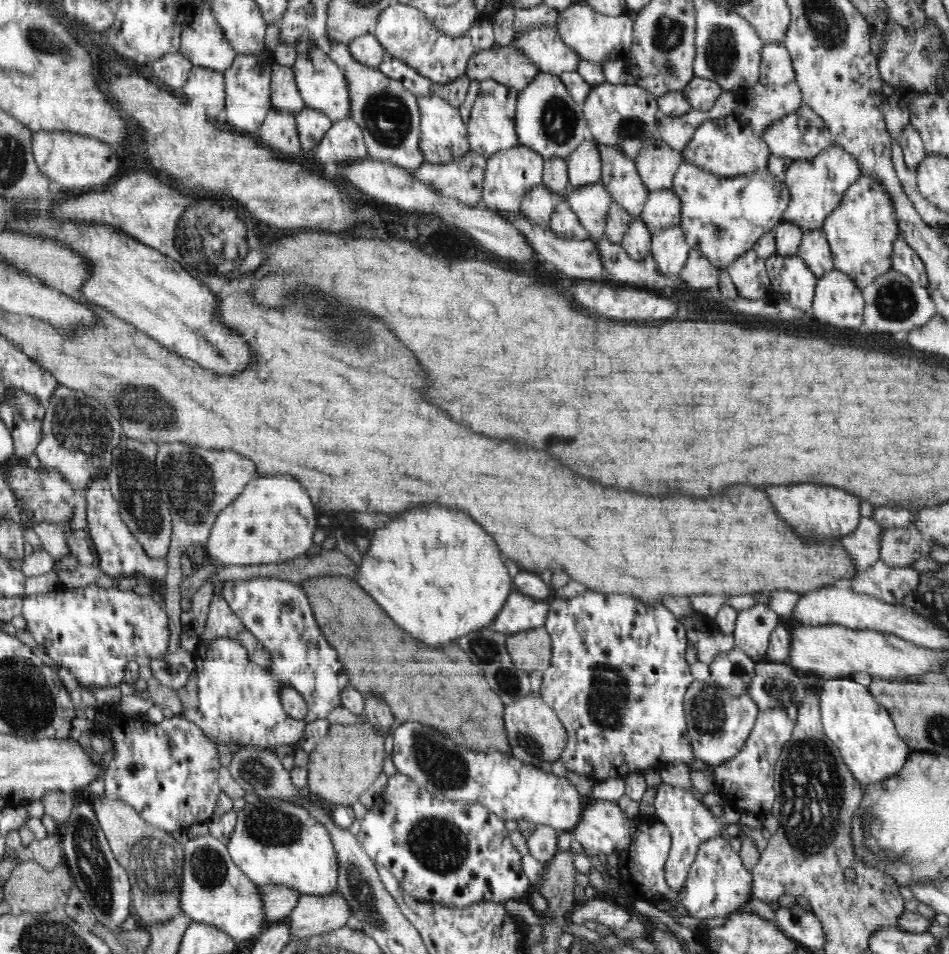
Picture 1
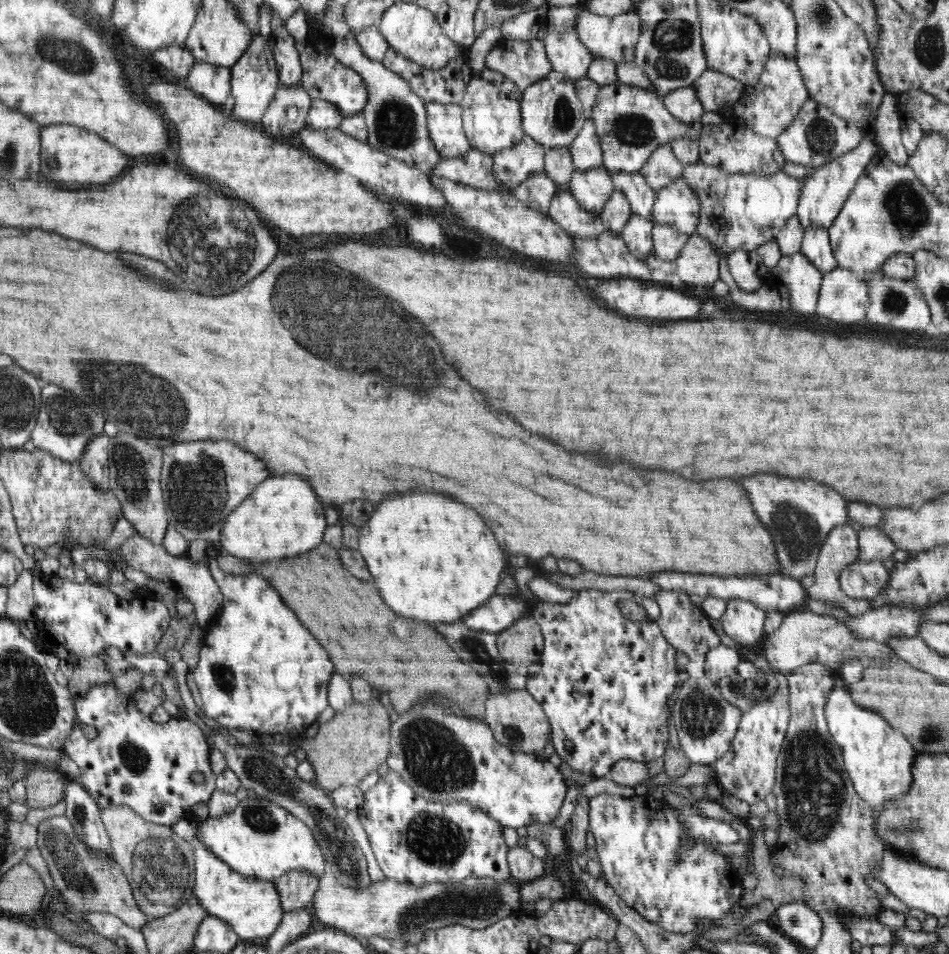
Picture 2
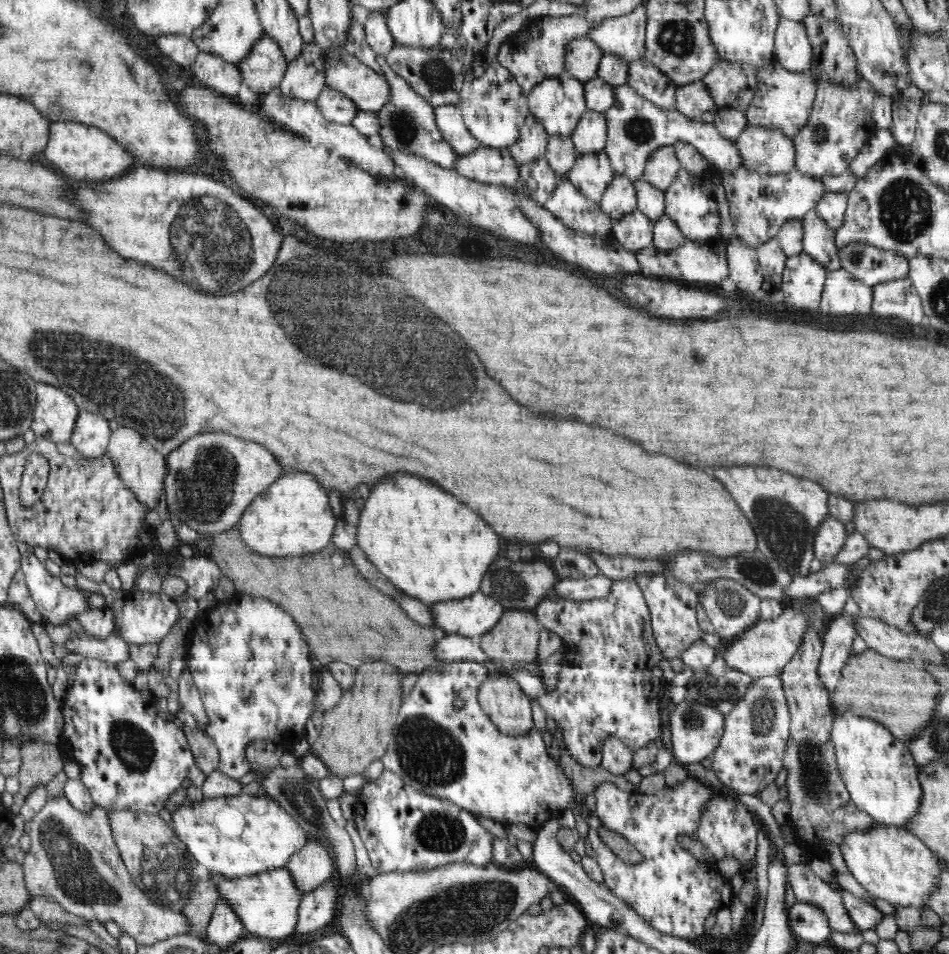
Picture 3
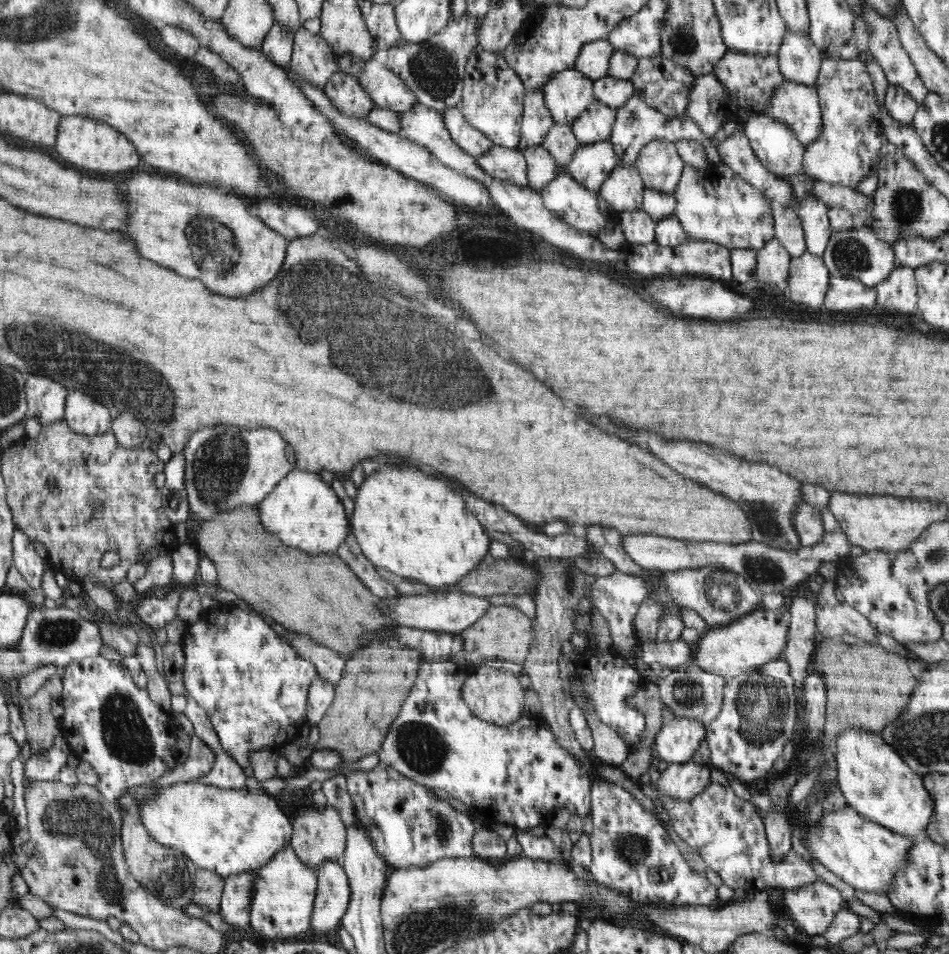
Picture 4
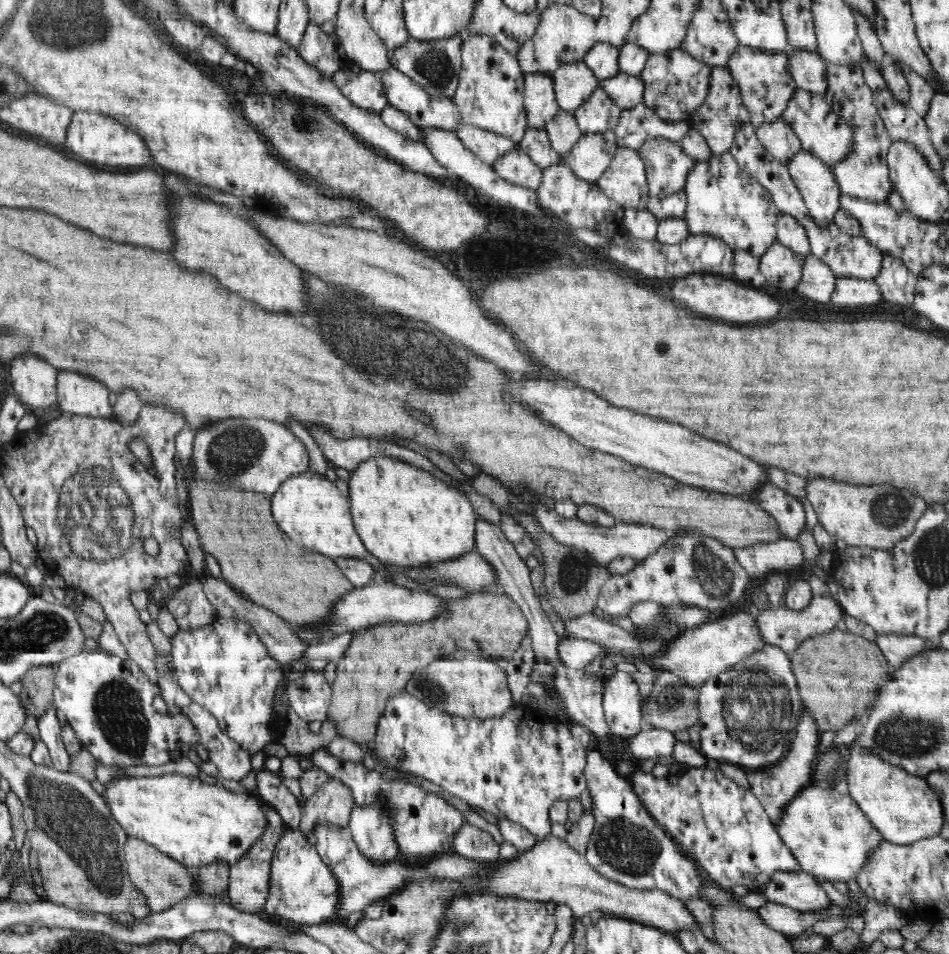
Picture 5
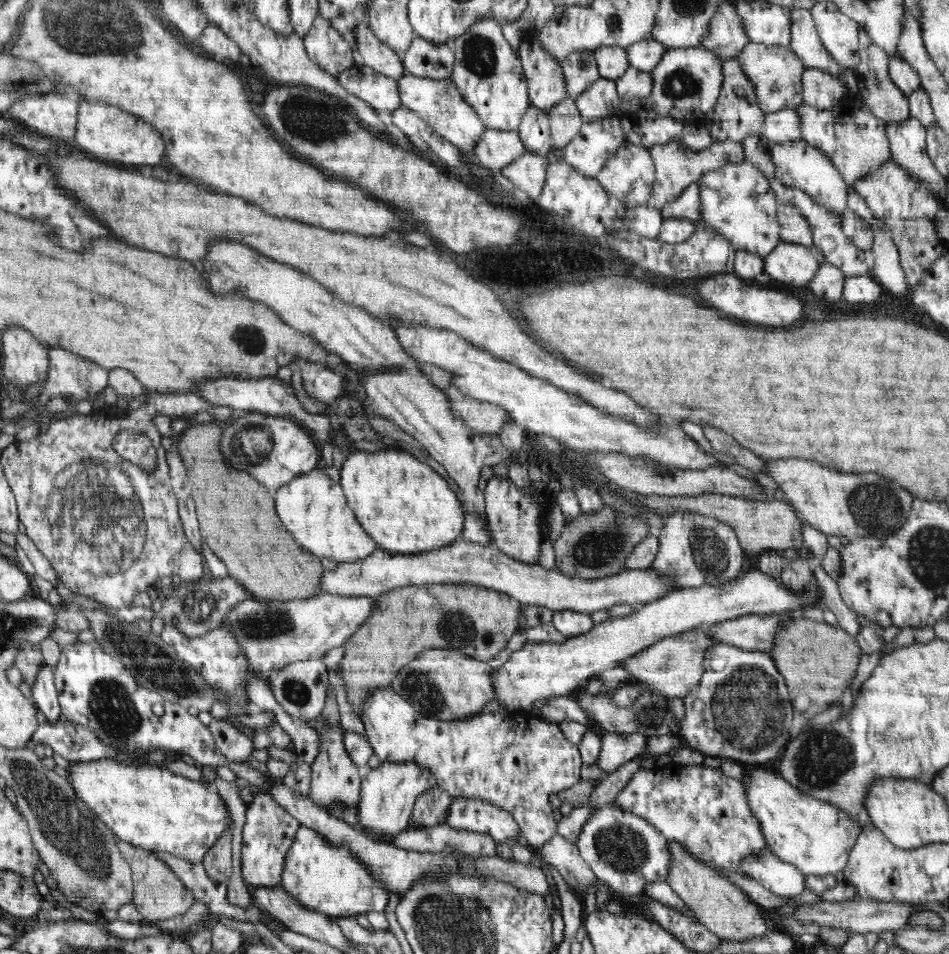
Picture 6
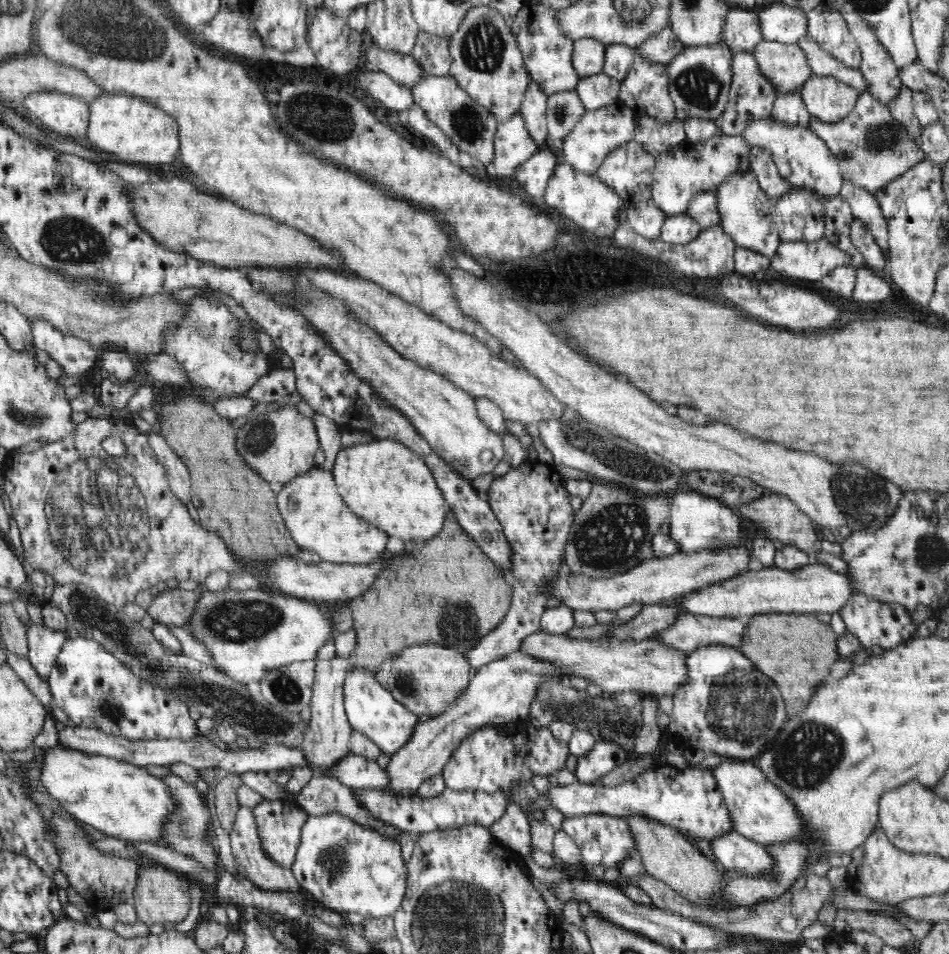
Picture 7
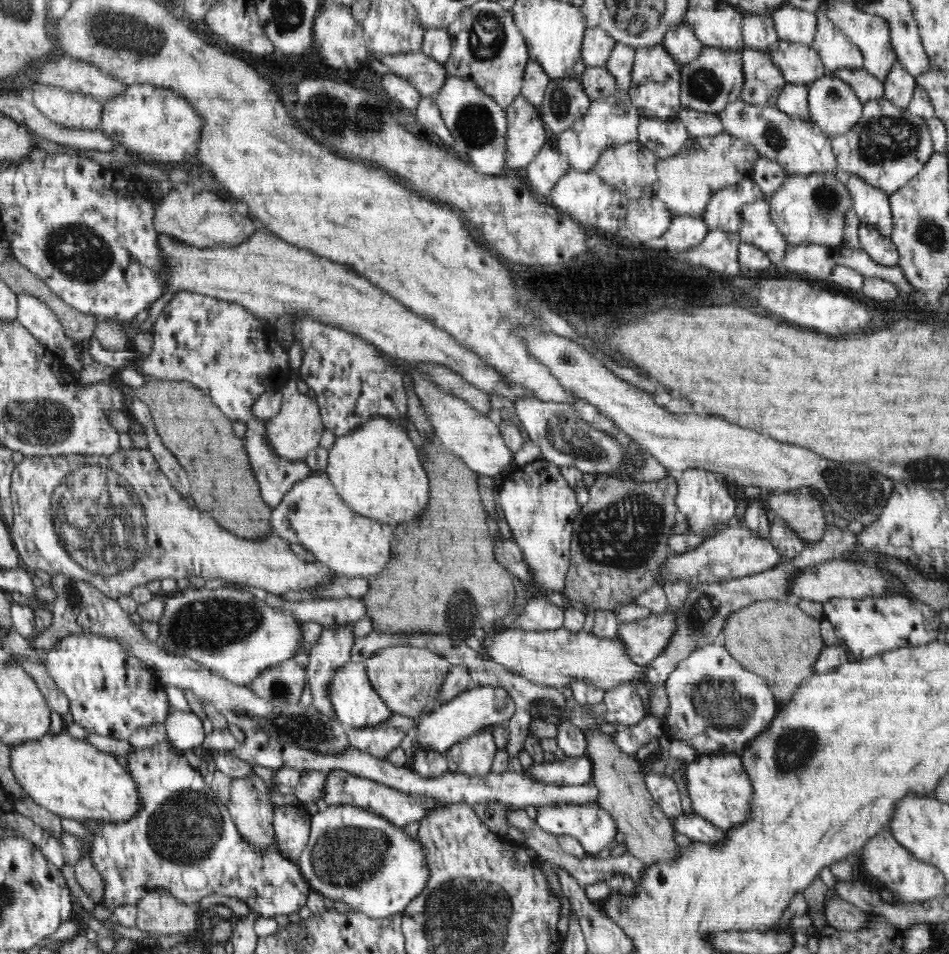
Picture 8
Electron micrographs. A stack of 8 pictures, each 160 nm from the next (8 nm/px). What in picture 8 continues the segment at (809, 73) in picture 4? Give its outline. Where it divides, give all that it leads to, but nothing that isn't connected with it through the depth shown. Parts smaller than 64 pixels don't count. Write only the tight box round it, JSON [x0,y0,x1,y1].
[807,74,863,135]

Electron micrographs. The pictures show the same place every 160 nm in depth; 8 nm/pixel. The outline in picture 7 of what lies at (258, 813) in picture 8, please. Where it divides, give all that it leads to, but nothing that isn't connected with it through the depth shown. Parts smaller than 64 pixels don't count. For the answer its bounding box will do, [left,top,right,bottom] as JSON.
[229,805,304,894]

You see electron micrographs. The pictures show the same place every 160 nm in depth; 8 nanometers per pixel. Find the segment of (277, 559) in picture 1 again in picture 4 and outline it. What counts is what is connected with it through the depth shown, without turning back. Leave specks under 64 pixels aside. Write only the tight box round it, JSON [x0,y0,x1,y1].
[260,470,350,554]

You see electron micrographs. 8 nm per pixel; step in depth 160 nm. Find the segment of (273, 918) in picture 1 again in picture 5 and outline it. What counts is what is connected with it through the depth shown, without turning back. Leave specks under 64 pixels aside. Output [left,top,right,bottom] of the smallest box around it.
[298,777,354,841]

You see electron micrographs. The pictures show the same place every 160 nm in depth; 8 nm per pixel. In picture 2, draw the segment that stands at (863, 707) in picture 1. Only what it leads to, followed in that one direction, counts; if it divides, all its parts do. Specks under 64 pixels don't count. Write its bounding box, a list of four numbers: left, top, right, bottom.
[824,679,915,812]

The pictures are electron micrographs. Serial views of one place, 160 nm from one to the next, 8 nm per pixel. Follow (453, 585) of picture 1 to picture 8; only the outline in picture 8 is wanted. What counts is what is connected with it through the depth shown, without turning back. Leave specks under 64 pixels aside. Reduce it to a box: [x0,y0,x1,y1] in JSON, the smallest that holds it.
[325,417,429,524]

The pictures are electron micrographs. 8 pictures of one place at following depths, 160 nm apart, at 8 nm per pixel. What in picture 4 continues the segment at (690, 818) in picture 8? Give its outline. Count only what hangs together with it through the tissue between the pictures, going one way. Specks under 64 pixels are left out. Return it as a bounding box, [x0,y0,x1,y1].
[781,878,845,937]

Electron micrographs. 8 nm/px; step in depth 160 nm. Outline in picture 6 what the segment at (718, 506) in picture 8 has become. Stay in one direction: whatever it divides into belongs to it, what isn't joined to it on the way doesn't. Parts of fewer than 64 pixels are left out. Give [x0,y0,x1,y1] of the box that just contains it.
[649,513,745,590]

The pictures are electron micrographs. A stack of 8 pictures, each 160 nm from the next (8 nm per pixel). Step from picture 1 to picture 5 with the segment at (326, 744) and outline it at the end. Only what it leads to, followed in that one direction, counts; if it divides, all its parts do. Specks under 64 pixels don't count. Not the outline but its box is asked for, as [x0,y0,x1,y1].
[328,592,529,747]

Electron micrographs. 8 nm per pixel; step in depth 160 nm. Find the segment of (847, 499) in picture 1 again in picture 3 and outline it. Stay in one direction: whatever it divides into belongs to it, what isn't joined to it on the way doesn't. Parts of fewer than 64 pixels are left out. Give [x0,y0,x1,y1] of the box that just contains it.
[714,466,830,577]

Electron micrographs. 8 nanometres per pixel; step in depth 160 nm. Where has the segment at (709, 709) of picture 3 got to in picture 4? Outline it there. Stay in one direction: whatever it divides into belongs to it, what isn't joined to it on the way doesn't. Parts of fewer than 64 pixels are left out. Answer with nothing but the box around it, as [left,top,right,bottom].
[655,718,706,763]

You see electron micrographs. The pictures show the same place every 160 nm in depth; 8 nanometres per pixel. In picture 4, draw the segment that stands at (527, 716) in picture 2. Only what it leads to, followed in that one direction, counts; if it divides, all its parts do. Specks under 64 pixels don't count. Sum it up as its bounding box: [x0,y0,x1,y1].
[461,662,524,726]

